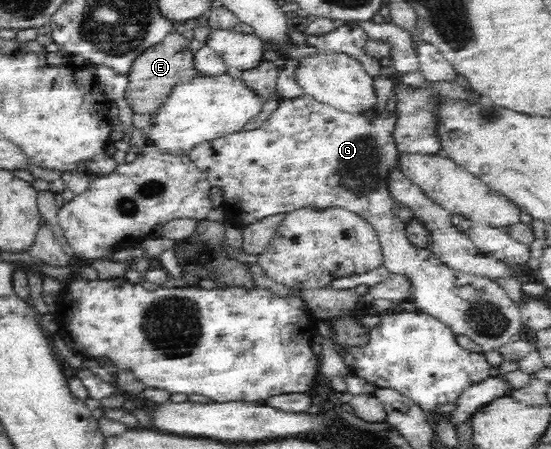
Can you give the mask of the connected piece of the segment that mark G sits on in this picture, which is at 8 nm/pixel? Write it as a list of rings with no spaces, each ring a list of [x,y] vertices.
[[[299,96],[296,99],[282,99],[279,108],[275,110],[267,120],[264,120],[259,126],[249,125],[247,129],[241,129],[239,132],[234,132],[229,136],[223,136],[215,140],[208,140],[202,142],[191,149],[189,156],[195,161],[197,168],[203,171],[205,176],[210,180],[212,187],[221,189],[223,193],[223,206],[221,210],[225,213],[225,222],[235,225],[235,227],[242,228],[245,225],[256,224],[265,218],[276,216],[277,214],[285,214],[292,212],[296,208],[303,207],[315,207],[315,208],[329,208],[329,207],[341,207],[346,208],[350,212],[355,212],[358,216],[361,216],[367,223],[373,226],[375,233],[377,233],[379,242],[381,244],[381,253],[383,254],[383,266],[392,272],[393,274],[404,276],[410,282],[410,294],[409,296],[417,304],[417,308],[427,314],[434,316],[435,319],[443,322],[455,335],[462,334],[473,339],[475,344],[479,344],[483,348],[483,353],[491,352],[491,350],[499,350],[501,346],[511,341],[511,337],[520,332],[523,328],[523,322],[521,321],[521,315],[519,312],[518,304],[506,293],[504,288],[501,288],[494,280],[490,278],[477,276],[477,274],[465,273],[463,271],[455,271],[449,266],[442,264],[438,260],[433,252],[428,249],[415,249],[413,244],[409,242],[408,236],[406,235],[406,224],[403,223],[394,214],[394,202],[391,199],[387,189],[387,173],[392,166],[398,164],[398,158],[400,152],[396,147],[395,141],[391,138],[392,129],[396,121],[395,111],[386,111],[377,116],[377,118],[367,118],[363,114],[345,112],[331,106],[330,104],[323,104],[312,99],[311,96]]]

